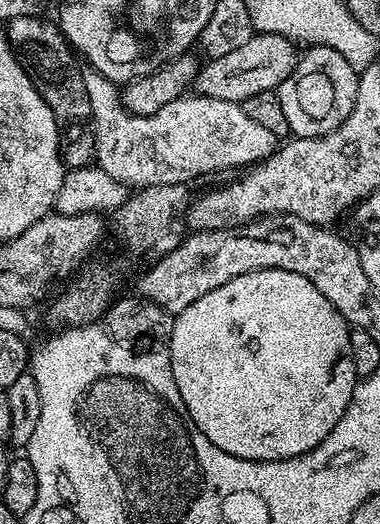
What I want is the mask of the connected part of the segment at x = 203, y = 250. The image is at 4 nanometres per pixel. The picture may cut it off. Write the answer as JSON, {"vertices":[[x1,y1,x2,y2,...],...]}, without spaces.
{"vertices":[[265,216,224,231,200,230,187,235,175,250,153,263,140,280,139,293,171,314,188,308,192,302,240,274,258,269,278,268,298,274,298,260,306,260,306,240,321,225,304,222,295,216]]}

